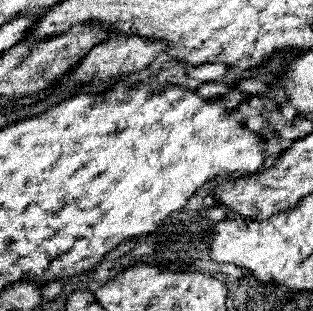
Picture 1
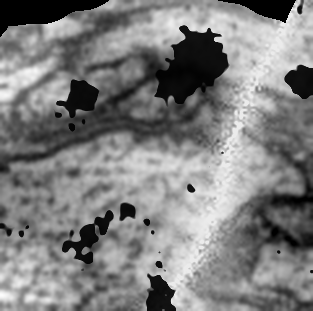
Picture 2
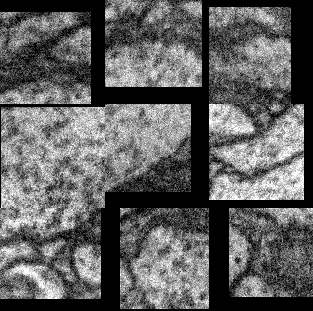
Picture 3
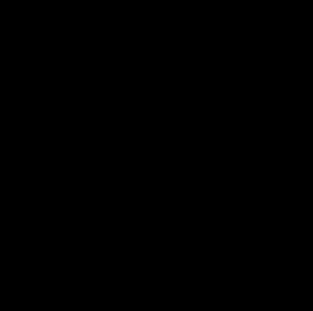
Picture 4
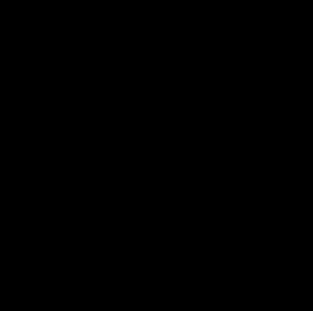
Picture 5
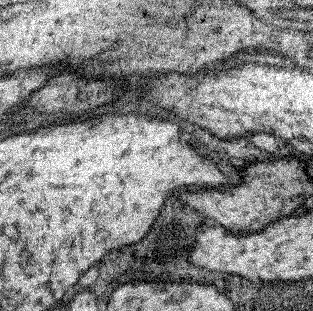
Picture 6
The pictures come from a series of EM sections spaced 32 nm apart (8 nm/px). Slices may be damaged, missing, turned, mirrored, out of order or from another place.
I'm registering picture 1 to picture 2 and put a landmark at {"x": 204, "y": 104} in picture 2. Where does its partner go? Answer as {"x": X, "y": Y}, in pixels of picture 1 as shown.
{"x": 154, "y": 60}

